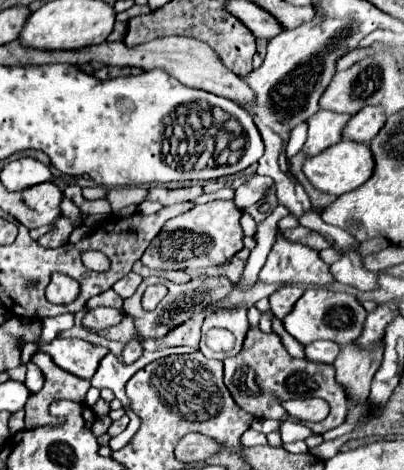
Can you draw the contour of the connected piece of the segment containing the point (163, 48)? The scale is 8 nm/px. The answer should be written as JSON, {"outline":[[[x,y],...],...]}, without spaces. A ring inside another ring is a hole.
{"outline":[[[167,36],[167,38],[157,38],[157,40],[151,40],[151,42],[145,42],[145,44],[135,46],[135,48],[127,48],[123,42],[103,42],[103,44],[97,44],[97,46],[73,50],[73,54],[77,56],[75,64],[101,62],[105,66],[137,66],[141,70],[161,68],[167,74],[171,74],[173,78],[177,78],[179,82],[183,82],[185,86],[207,90],[211,94],[229,98],[229,100],[233,100],[237,104],[243,104],[243,106],[253,106],[253,102],[255,102],[255,94],[249,88],[249,84],[245,84],[243,78],[233,74],[205,42],[199,42],[195,38]]]}

